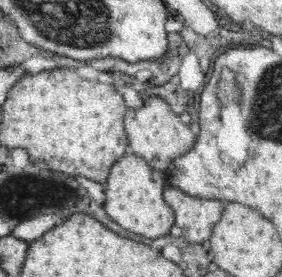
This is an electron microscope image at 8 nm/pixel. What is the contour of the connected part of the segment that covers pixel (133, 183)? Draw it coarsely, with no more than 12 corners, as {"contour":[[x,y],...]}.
{"contour":[[125,154],[104,209],[133,234],[169,236],[175,213],[163,172]]}

